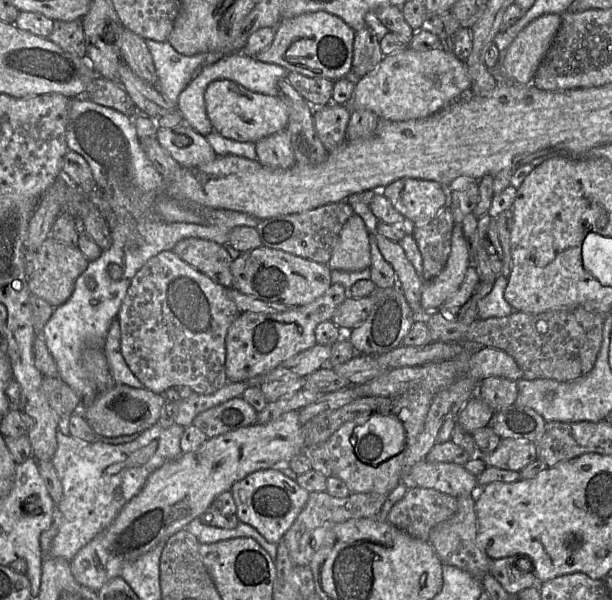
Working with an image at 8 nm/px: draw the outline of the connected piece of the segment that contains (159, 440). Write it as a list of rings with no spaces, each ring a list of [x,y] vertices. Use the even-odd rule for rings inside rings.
[[[156,423],[132,442],[110,445],[83,442],[64,435],[57,428],[57,449],[51,462],[63,493],[59,503],[54,506],[53,523],[57,527],[57,534],[49,555],[70,561],[81,548],[106,529],[122,507],[141,491],[155,470],[181,456],[180,439],[184,429],[174,423],[163,430]]]

